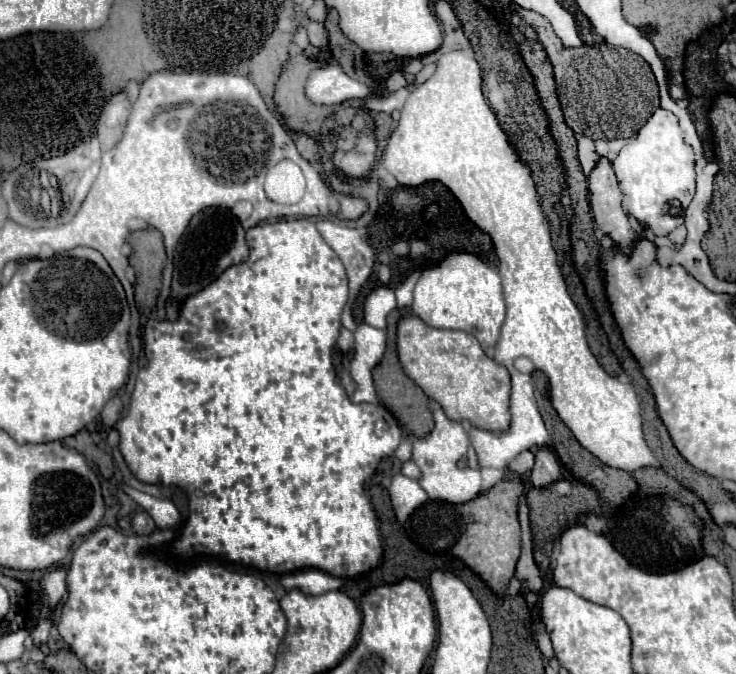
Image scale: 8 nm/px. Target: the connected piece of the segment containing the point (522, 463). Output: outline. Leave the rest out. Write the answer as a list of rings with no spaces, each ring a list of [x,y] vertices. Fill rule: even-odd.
[[[522,451],[508,467],[510,467],[510,471],[516,471],[516,473],[528,473],[534,467],[534,453]]]

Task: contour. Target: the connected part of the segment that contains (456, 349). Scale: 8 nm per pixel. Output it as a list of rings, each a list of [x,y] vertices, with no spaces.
[[[408,315],[398,323],[398,357],[404,373],[444,409],[450,421],[468,421],[494,433],[510,427],[510,373],[482,351],[474,335],[432,329]]]

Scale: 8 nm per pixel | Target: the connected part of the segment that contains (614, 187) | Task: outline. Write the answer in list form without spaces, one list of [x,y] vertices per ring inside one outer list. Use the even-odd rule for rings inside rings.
[[[600,157],[594,169],[588,175],[588,191],[590,191],[590,215],[596,225],[612,237],[624,251],[630,251],[636,241],[636,231],[630,225],[630,217],[622,209],[622,191],[618,187],[616,173],[608,157]]]

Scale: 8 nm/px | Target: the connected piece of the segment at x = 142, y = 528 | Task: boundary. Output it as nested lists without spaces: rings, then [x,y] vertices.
[[[146,511],[136,513],[136,515],[134,515],[134,519],[130,521],[130,525],[132,525],[134,535],[150,535],[150,531],[154,531],[154,529],[156,529],[156,525],[154,525],[152,517],[150,517]]]

